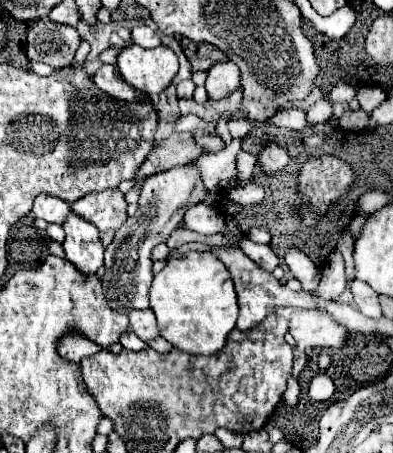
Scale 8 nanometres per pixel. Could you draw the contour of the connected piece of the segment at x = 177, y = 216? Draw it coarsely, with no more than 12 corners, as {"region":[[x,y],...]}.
{"region":[[194,163],[146,177],[104,251],[114,311],[148,307],[150,249],[206,197]]}

